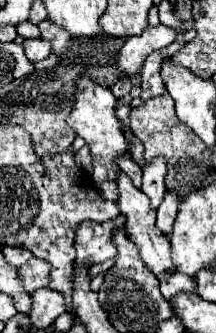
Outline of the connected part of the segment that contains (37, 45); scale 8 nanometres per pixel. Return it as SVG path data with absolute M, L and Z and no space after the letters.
M37 38L37 40L25 40L23 42L23 50L25 50L25 56L27 56L29 62L45 60L51 54L49 42L43 42L41 38Z

